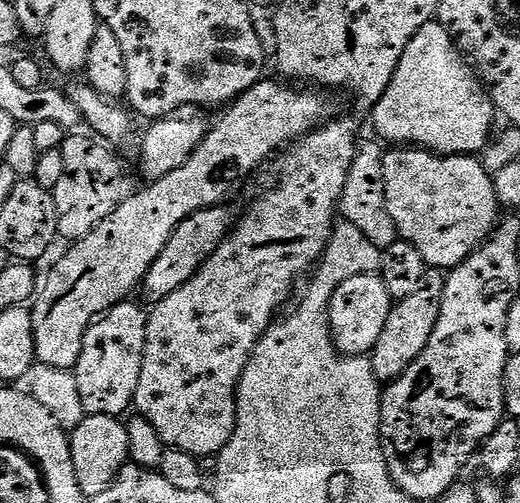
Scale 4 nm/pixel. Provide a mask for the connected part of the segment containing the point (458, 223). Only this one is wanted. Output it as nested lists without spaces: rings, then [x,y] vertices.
[[[399,145],[383,157],[385,204],[398,238],[411,243],[425,257],[428,268],[461,265],[480,247],[500,218],[495,180],[470,154],[441,155],[414,145]]]

